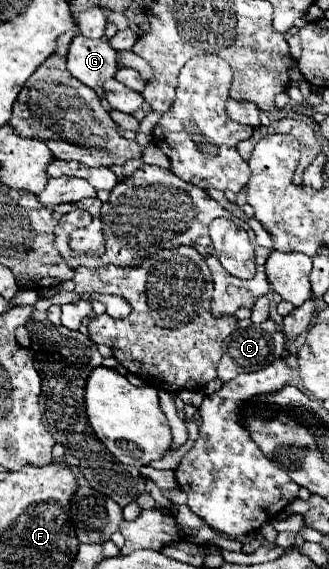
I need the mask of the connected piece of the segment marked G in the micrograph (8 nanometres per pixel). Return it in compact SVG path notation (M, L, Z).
M74 36L68 50L68 70L80 82L90 86L100 98L104 98L102 84L114 78L118 70L118 52L110 46L108 38L86 38Z

